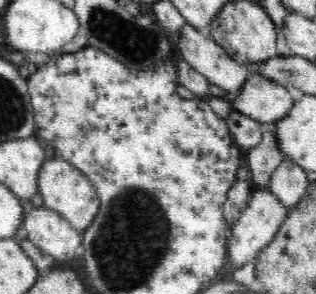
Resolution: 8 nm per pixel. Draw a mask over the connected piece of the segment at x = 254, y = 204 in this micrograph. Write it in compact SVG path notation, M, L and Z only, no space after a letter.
M268 188L252 189L250 200L246 204L238 222L230 226L232 230L232 238L227 239L228 260L233 268L244 266L249 262L254 261L258 252L264 250L278 234L280 226L287 217L289 209L286 208L277 198L274 193Z

